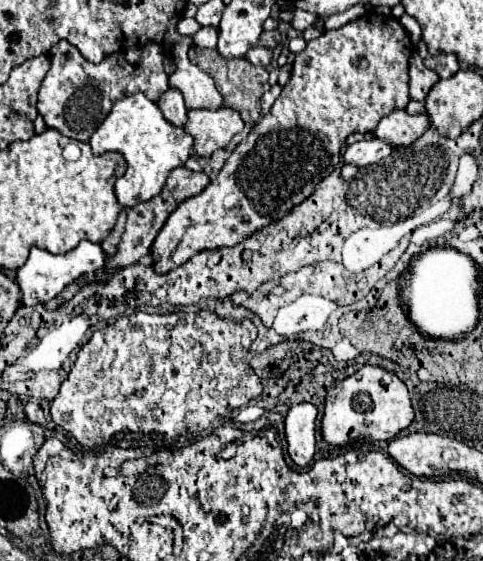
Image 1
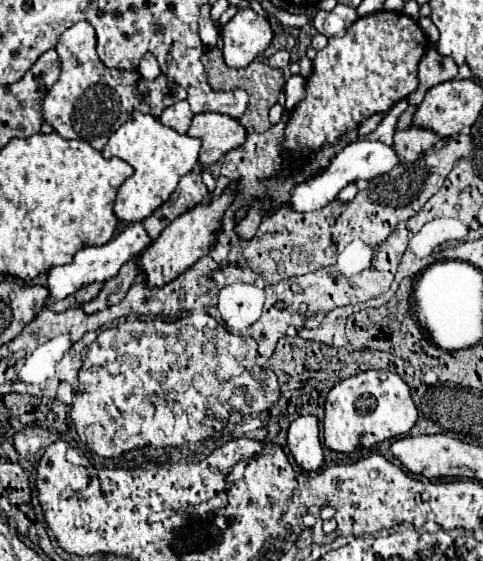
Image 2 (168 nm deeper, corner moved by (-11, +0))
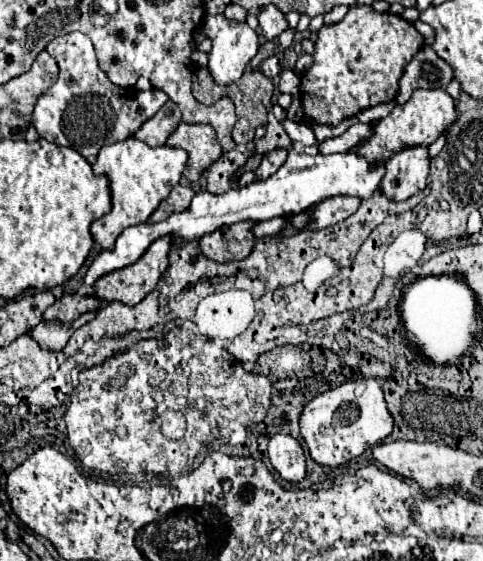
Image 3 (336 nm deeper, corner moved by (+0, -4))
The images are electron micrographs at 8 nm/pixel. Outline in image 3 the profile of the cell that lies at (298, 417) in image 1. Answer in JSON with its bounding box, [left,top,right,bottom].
[268,434,304,484]

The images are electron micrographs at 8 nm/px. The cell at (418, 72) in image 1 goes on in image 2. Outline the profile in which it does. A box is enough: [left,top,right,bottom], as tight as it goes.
[407,48,457,106]

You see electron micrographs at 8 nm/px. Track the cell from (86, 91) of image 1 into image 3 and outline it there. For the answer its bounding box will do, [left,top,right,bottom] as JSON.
[32,32,168,164]

